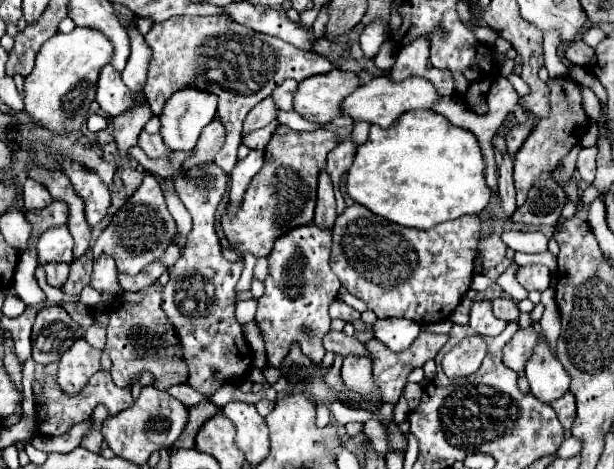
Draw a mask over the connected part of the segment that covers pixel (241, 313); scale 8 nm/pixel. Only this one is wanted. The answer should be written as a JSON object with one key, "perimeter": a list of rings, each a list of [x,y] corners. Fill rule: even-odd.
{"perimeter":[[[255,298],[250,300],[241,300],[236,304],[235,317],[240,323],[246,323],[246,321],[252,321],[255,318],[256,307],[258,307],[258,301]]]}

